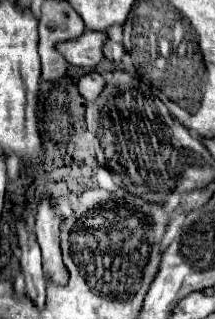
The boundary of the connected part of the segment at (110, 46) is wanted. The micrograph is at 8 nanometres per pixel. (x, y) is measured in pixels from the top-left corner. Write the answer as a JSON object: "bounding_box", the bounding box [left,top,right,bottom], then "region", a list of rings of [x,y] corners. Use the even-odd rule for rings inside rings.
{"bounding_box":[103,39,125,63],"region":[[[107,39],[107,41],[105,41],[103,55],[105,55],[109,61],[113,61],[113,63],[119,63],[119,61],[121,61],[121,57],[123,57],[123,53],[125,53],[125,49],[123,49],[123,45],[121,45],[121,43],[117,43],[117,41],[111,41],[111,39]]]}

